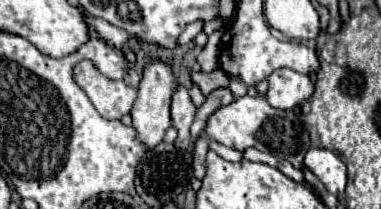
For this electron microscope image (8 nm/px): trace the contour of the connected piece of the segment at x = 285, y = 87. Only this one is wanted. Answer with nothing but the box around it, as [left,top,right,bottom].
[268,68,314,110]

